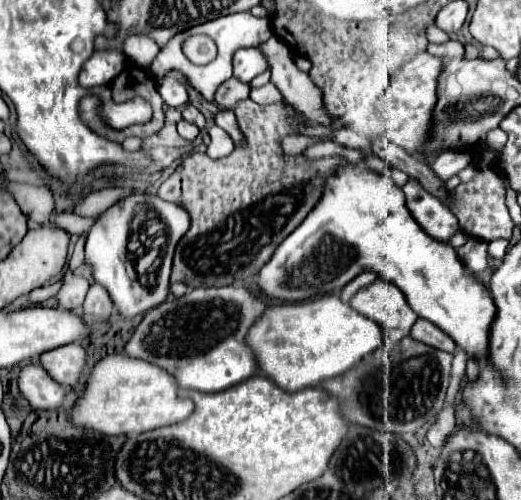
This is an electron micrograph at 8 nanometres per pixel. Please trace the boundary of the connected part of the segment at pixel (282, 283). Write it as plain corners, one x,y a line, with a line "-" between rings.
343,164
327,178
319,206
261,268
257,284
271,298
301,302
341,290
355,278
355,264
359,272
373,270
385,282
393,282
405,294
413,312
449,334
457,346
463,346
467,356
479,362
487,358
489,326
495,318
489,290
465,274
465,266
451,244
431,240
421,232
405,206
403,190
389,176
375,170
361,172
357,166

